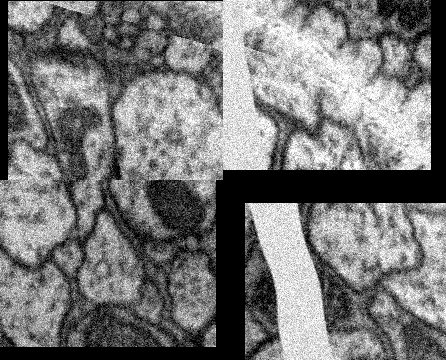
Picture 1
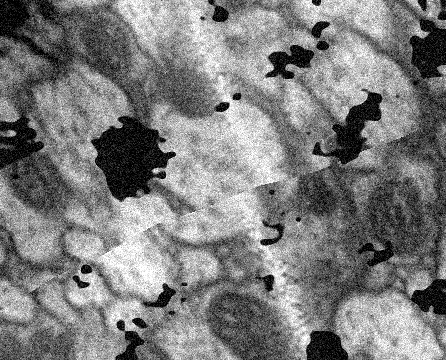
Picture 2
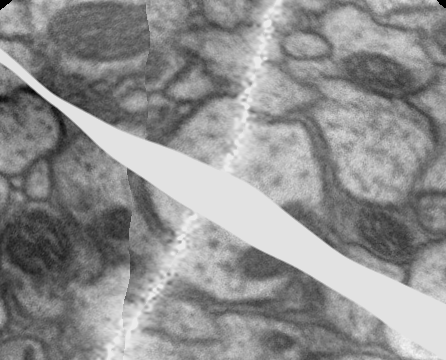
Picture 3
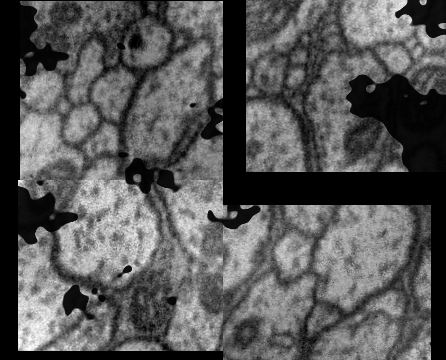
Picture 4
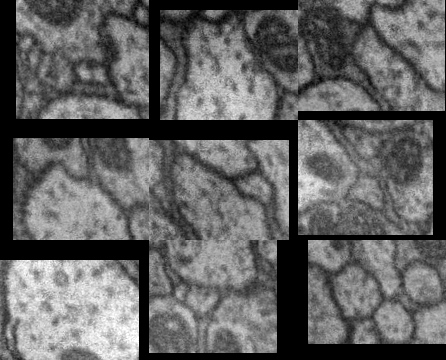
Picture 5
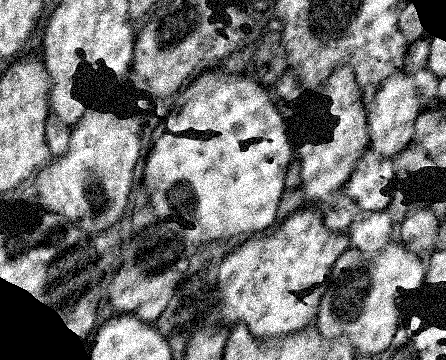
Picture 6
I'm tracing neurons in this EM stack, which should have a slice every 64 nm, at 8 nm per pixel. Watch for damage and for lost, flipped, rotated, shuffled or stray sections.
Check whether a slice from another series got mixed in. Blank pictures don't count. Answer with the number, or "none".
none

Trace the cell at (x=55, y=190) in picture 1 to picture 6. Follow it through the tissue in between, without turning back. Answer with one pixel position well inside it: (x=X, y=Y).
(x=88, y=40)

